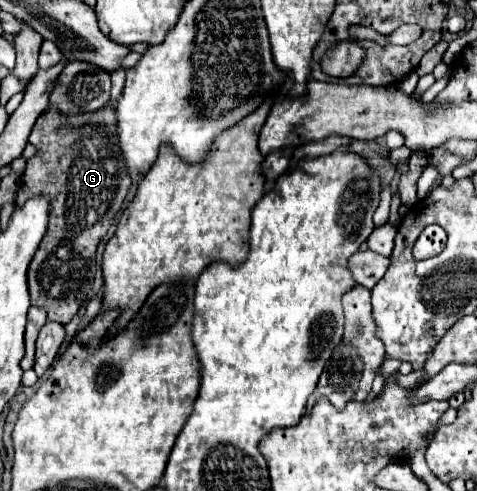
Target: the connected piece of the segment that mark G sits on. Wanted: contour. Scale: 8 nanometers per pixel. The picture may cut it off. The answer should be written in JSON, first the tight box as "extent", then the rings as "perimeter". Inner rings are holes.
{"extent":[16,104,132,324],"perimeter":[[[108,104],[108,108],[96,112],[62,116],[58,108],[50,106],[42,118],[36,120],[30,144],[34,144],[40,154],[26,162],[16,204],[22,206],[36,196],[44,196],[50,202],[48,230],[28,268],[30,300],[34,306],[48,310],[48,320],[68,324],[92,288],[98,242],[110,230],[132,184],[120,152],[116,108]],[[66,124],[70,124],[70,132],[58,134]]]}

